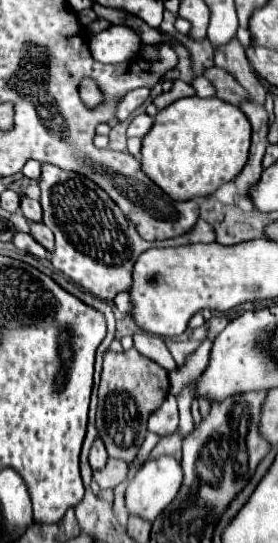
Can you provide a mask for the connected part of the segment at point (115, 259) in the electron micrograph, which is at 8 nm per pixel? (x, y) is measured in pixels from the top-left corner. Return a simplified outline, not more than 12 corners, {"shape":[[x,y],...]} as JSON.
{"shape":[[42,165],[52,267],[86,291],[130,291],[152,247],[212,243],[206,221],[144,241],[110,195]]}

